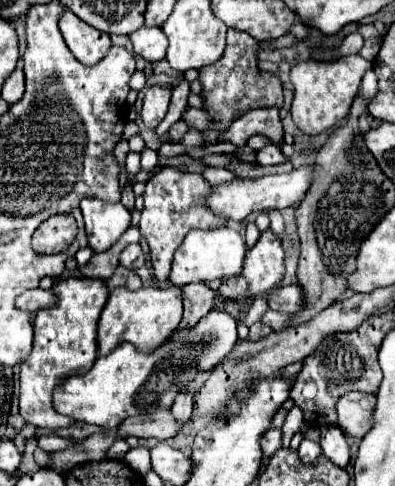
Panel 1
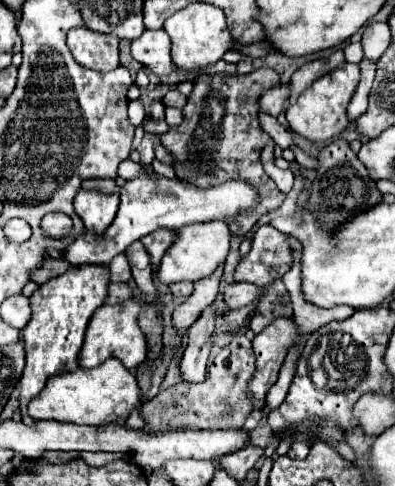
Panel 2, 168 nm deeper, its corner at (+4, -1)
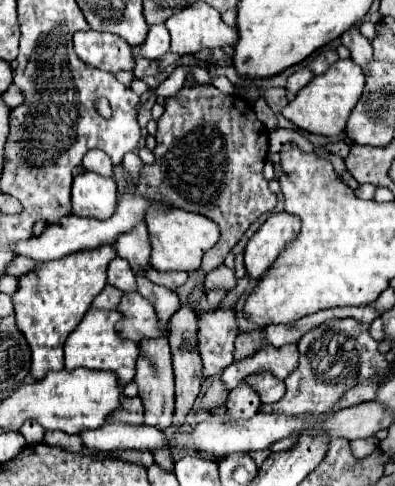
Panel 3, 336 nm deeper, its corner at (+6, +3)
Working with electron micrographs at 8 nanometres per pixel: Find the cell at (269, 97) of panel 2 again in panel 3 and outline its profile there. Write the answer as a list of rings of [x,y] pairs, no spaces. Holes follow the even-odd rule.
[[[303,68],[303,70],[299,70],[299,72],[295,72],[295,74],[291,74],[291,76],[287,78],[285,88],[287,88],[287,92],[297,94],[305,84],[309,84],[309,80],[311,80],[311,78],[313,78],[313,74],[309,74],[309,70],[307,70],[307,68]]]

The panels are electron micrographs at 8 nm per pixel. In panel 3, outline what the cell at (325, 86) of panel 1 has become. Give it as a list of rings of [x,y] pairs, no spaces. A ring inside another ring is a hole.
[[[339,60],[335,62],[325,74],[315,76],[285,108],[283,108],[283,116],[293,122],[295,126],[311,132],[311,134],[321,134],[321,136],[339,136],[345,130],[347,118],[353,110],[353,106],[357,104],[357,100],[361,98],[363,92],[363,82],[365,76],[361,72],[361,68],[357,64],[353,64],[351,60]]]

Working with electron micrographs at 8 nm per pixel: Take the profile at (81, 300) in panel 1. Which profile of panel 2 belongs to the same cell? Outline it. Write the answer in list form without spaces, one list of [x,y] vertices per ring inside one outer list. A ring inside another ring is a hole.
[[[99,264],[73,266],[71,270],[67,270],[67,274],[47,280],[29,298],[33,316],[23,328],[27,364],[21,376],[21,412],[23,412],[25,424],[29,426],[35,424],[35,420],[29,418],[27,414],[27,404],[31,398],[35,398],[41,392],[47,378],[53,374],[63,374],[63,372],[71,372],[79,368],[77,356],[83,346],[83,336],[89,324],[89,318],[99,306],[103,306],[107,298],[107,286],[109,286],[107,266],[99,266]]]

